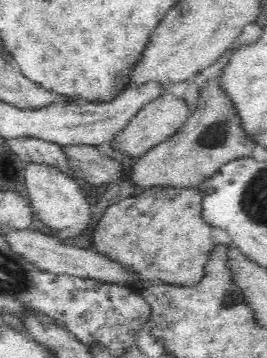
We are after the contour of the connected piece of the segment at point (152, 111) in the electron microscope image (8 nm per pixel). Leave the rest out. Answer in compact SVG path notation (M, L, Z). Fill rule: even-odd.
M168 90L153 102L148 102L131 119L128 127L113 139L111 147L119 152L128 153L129 158L137 159L150 151L150 148L176 134L183 127L190 114L191 110L186 101L182 100L182 96L177 96L172 90Z

